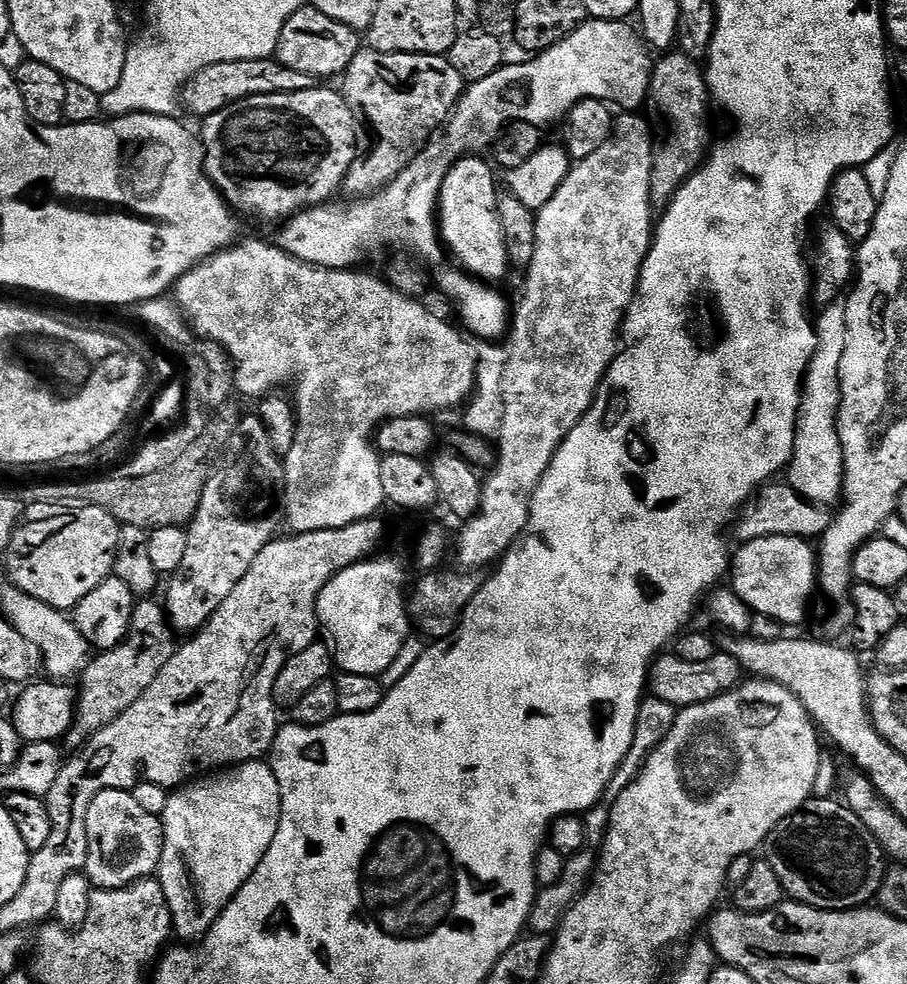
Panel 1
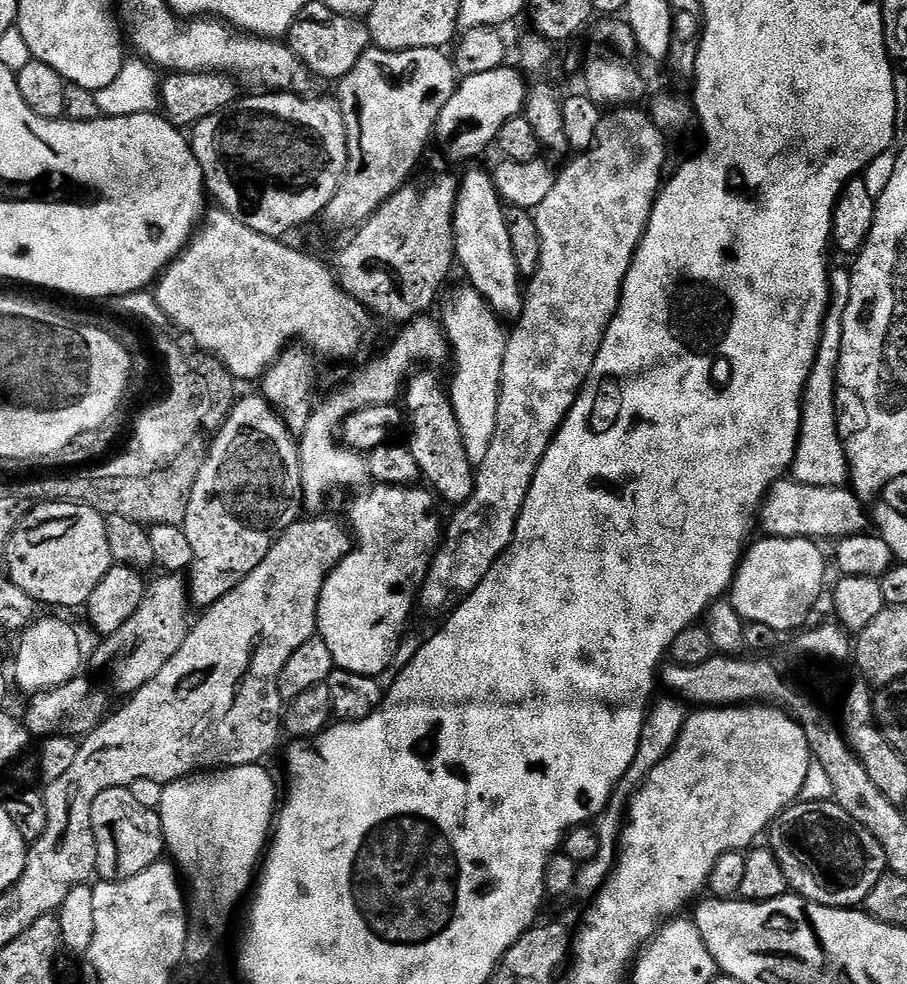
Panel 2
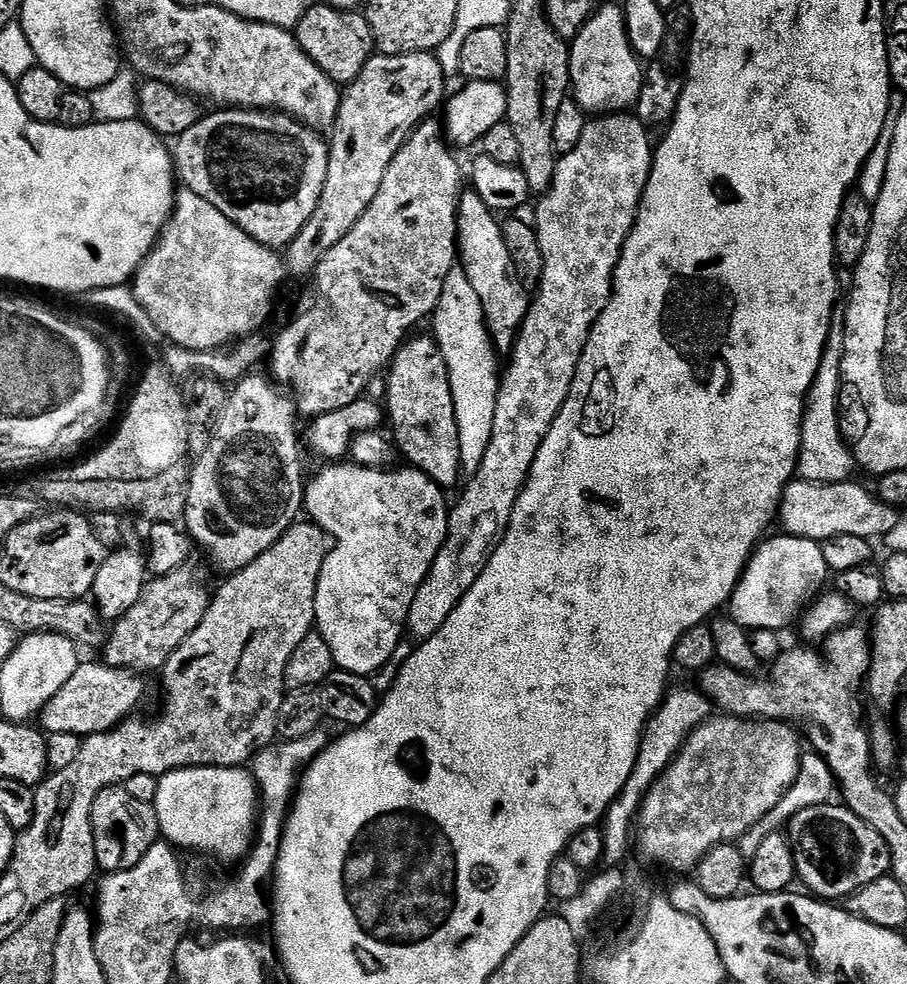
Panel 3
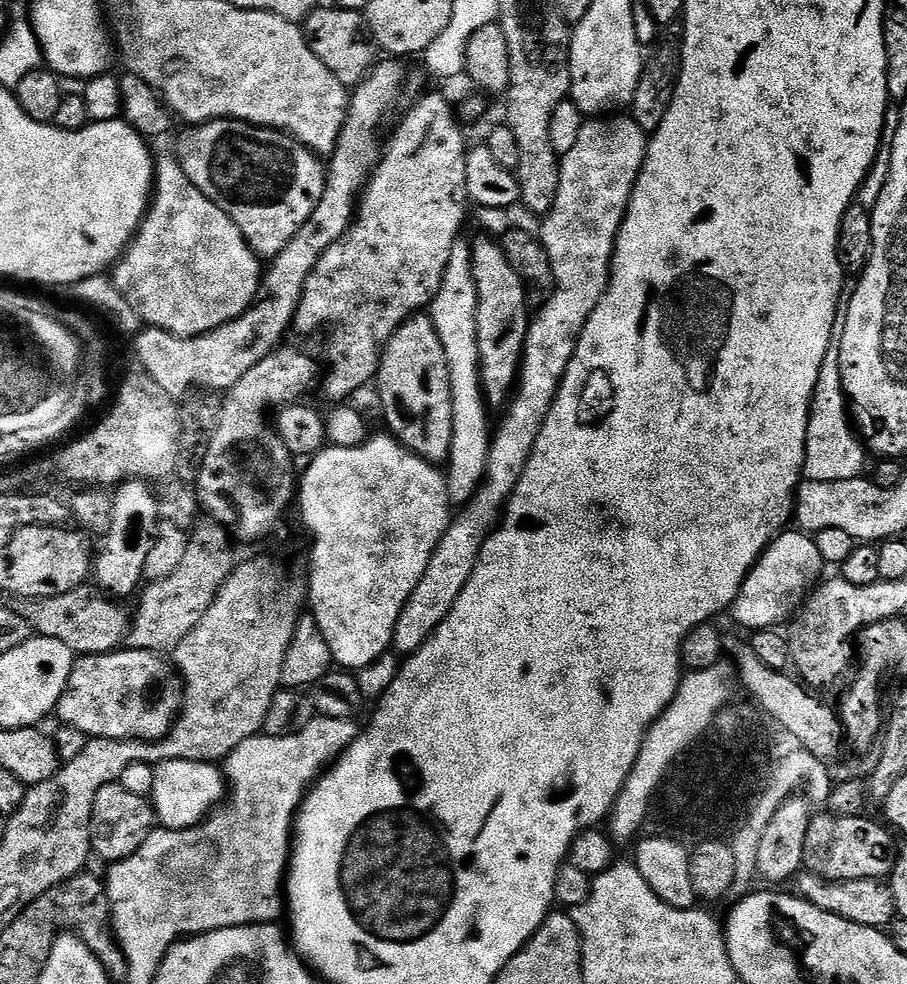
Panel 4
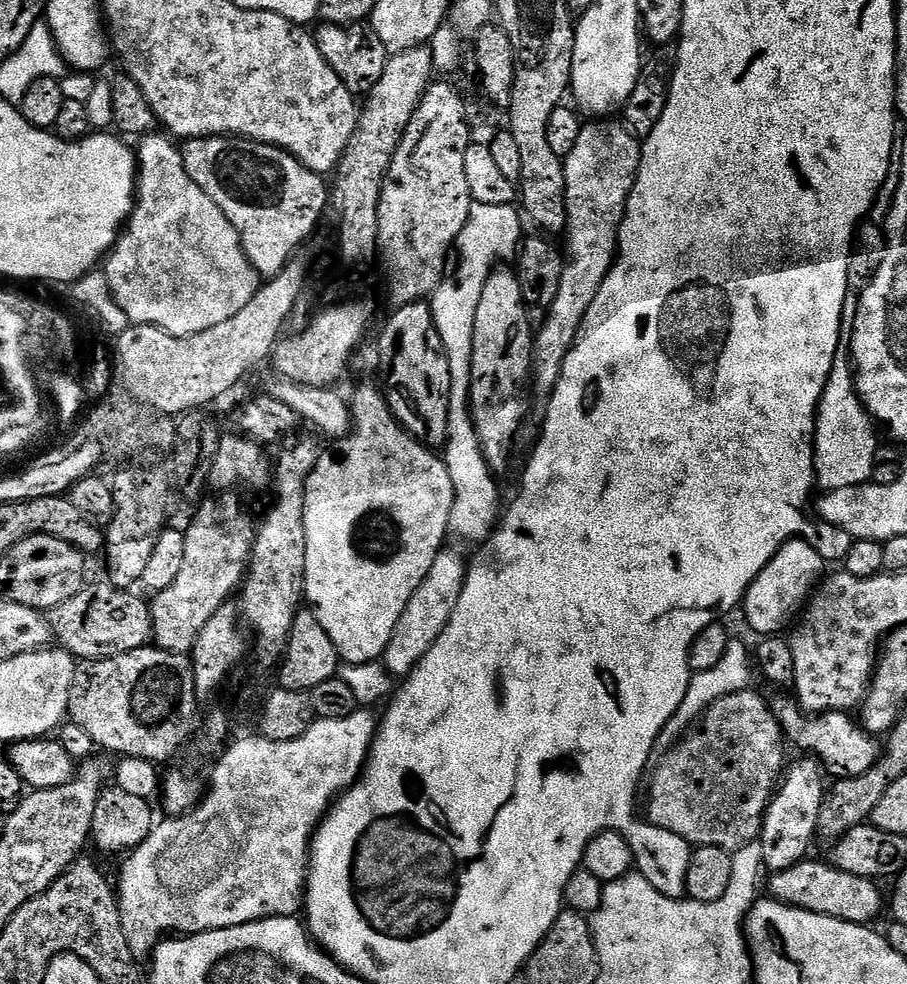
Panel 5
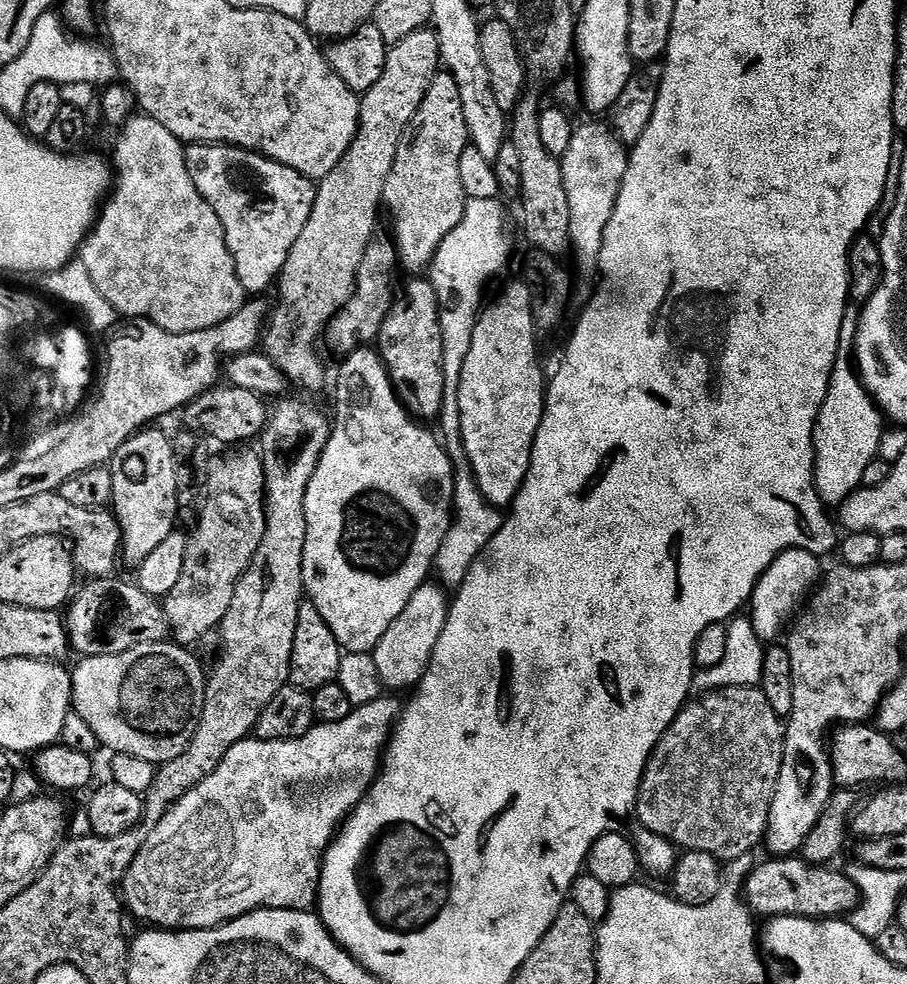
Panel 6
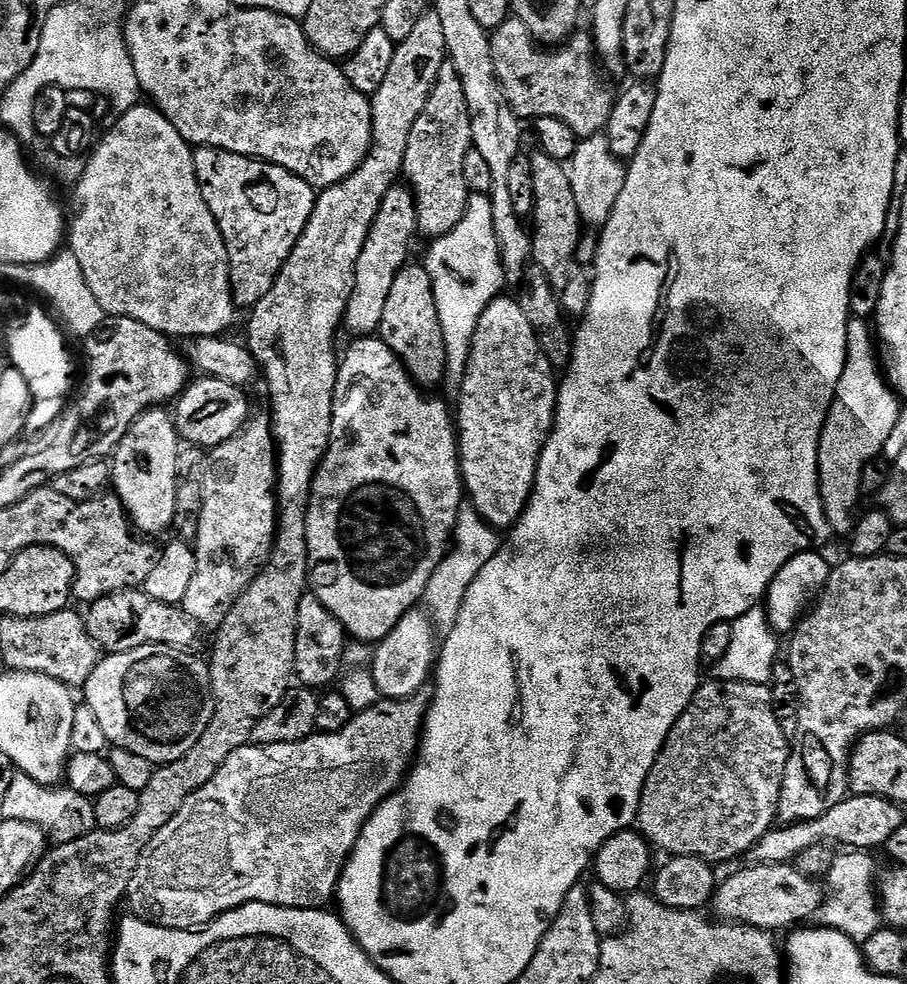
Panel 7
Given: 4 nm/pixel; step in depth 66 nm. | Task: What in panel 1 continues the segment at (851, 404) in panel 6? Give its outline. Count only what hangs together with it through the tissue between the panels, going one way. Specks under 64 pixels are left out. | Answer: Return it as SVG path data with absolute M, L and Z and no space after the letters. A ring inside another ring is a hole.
M836 299L823 305L824 312L814 320L816 348L804 373L800 394L800 413L796 416L796 437L792 459L786 469L786 482L796 493L814 504L832 506L844 490L844 455L840 445L840 362L846 338L845 301Z

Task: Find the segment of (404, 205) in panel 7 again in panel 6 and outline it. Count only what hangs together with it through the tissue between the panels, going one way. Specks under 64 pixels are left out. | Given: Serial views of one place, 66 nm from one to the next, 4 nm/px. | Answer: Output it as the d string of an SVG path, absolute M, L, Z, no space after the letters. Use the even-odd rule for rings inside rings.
M374 238L370 246L366 246L366 254L358 266L358 282L354 286L354 294L350 294L350 302L338 310L338 314L328 324L326 344L337 352L340 358L349 356L359 348L379 341L382 322L386 322L386 314L390 314L394 303L392 287L396 284L396 268L398 272L398 253L391 239Z

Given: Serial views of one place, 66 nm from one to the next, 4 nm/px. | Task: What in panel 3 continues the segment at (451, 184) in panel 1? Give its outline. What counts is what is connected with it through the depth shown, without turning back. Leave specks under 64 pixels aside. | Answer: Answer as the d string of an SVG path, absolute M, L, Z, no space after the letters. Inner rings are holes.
M464 190L460 194L460 204L456 208L456 239L458 260L464 269L470 286L474 286L486 318L488 333L497 353L508 354L520 333L522 322L528 313L530 292L522 286L518 270L506 251L506 238L502 238L501 221L475 190Z

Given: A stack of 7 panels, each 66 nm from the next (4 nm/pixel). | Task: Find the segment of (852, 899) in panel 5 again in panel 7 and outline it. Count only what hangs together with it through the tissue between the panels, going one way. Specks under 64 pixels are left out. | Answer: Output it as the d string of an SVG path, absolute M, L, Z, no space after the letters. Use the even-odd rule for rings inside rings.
M753 863L751 867L740 868L733 876L719 881L710 904L712 908L716 907L715 915L721 921L748 924L751 928L776 934L779 928L795 929L817 915L826 893L817 881L806 878L791 863Z

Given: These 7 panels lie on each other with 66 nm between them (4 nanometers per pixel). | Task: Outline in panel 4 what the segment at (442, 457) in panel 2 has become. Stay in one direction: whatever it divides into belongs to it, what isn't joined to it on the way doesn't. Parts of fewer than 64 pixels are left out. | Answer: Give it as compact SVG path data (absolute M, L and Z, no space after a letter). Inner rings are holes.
M431 315L413 316L388 339L388 345L380 359L380 369L376 372L375 388L380 395L384 420L388 423L387 431L393 438L426 463L443 465L450 454L450 442L454 442L454 402L450 390L450 366L446 362L446 350L442 350L442 338L438 338L434 330Z

